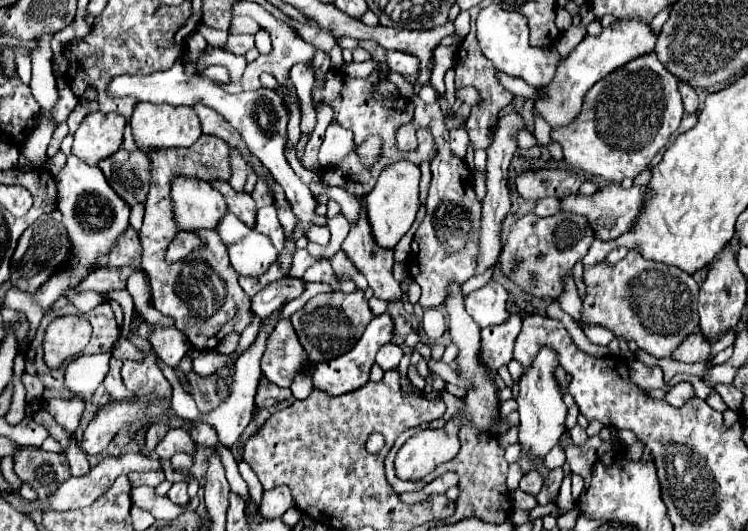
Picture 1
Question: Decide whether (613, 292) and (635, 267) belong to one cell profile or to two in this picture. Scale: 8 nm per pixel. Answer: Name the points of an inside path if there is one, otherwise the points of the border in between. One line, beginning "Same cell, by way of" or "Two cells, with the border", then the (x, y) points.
Same cell, by way of (619, 282)

